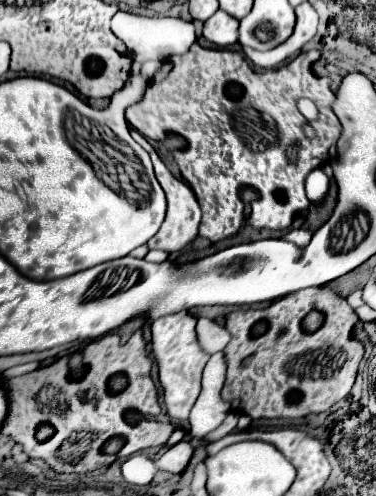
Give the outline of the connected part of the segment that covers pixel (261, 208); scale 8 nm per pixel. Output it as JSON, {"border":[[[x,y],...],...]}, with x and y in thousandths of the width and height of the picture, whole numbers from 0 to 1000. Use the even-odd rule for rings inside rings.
{"border":[[[513,89],[497,109],[460,113],[449,121],[444,149],[402,161],[380,202],[338,218],[338,246],[386,278],[418,286],[434,286],[449,270],[492,278],[497,294],[481,302],[460,302],[460,319],[476,331],[487,363],[508,375],[535,415],[540,440],[529,452],[529,472],[540,480],[582,488],[593,480],[625,476],[652,452],[673,460],[763,464],[779,452],[785,435],[822,419],[822,407],[811,399],[811,359],[827,343],[875,327],[880,298],[907,270],[907,254],[880,226],[880,210],[891,202],[880,161],[848,157],[832,145],[832,125],[843,125],[848,113],[848,101],[801,105],[785,121],[747,133],[742,141],[684,145],[636,105],[535,97],[529,89]],[[801,194],[832,202],[848,218],[848,238],[838,246],[822,246],[790,222],[790,202]],[[806,250],[822,250],[838,262],[832,282],[811,278],[801,262]],[[652,387],[673,395],[673,403],[662,407],[668,431],[657,440],[646,403]]]}

